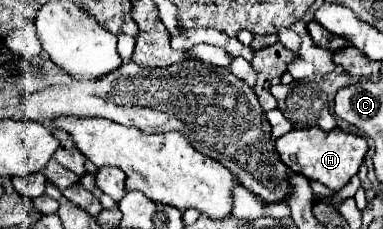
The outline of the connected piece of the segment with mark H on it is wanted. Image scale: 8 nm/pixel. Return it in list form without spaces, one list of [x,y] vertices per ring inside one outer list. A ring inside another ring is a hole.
[[[303,128],[303,130],[291,130],[285,136],[281,136],[275,142],[275,148],[281,160],[297,174],[303,174],[309,180],[317,180],[331,190],[341,190],[349,182],[349,178],[357,174],[367,154],[367,140],[343,132],[339,128],[333,128],[331,132],[323,132],[319,128]]]

